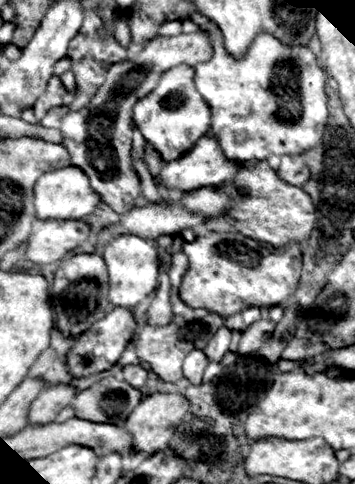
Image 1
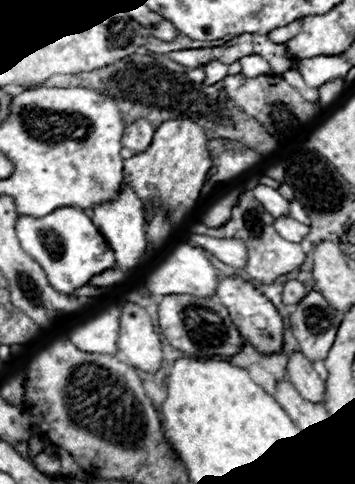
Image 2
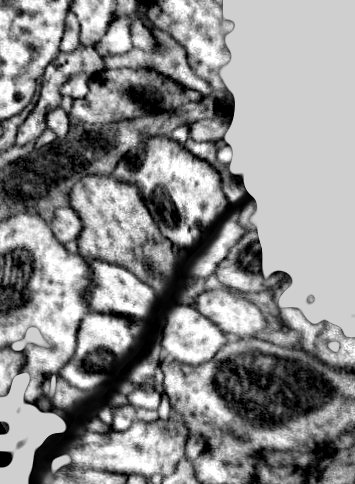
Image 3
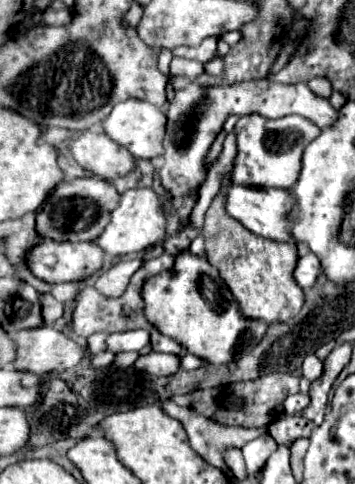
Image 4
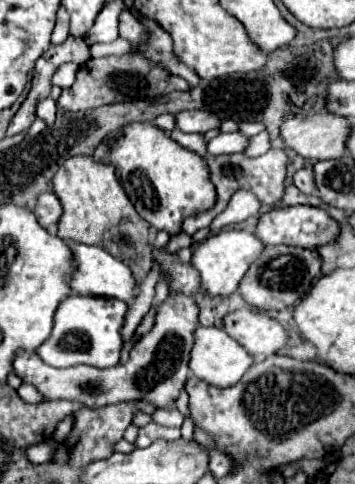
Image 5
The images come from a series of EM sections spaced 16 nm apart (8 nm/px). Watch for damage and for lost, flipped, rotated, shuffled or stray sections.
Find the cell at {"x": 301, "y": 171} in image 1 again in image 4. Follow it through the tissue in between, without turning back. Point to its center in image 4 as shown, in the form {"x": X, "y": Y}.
{"x": 308, "y": 267}

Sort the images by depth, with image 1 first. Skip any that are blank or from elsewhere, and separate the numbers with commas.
1, 2, 5, 3, 4

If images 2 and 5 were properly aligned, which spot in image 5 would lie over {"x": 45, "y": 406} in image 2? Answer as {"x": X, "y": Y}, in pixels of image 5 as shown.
{"x": 253, "y": 448}

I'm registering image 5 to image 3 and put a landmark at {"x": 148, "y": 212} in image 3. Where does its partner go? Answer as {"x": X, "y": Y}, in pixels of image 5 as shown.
{"x": 125, "y": 193}

